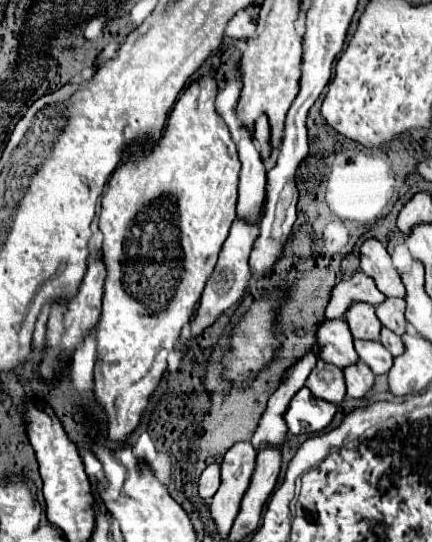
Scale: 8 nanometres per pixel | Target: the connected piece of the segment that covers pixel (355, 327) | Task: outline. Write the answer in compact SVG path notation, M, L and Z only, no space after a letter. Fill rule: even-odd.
M365 303L351 305L351 309L345 315L345 321L349 323L349 329L355 339L379 341L379 333L381 333L383 325L375 315L373 305L365 305Z

